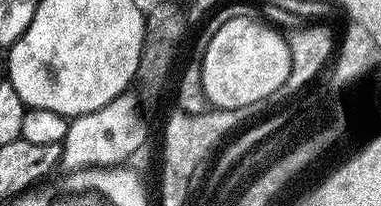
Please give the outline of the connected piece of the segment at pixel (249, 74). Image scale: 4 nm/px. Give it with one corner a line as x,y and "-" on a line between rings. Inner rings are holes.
243,17
213,28
206,52
200,56
202,88
211,108
227,111
244,105
266,103
281,92
290,71
290,49
285,38
278,36
265,22

